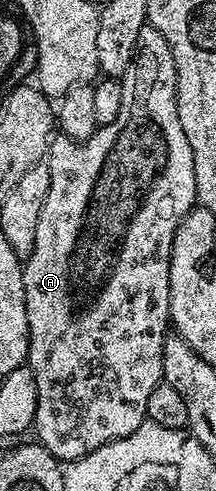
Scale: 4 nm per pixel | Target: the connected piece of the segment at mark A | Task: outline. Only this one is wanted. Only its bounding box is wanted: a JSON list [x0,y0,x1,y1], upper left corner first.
[23,26,197,461]

